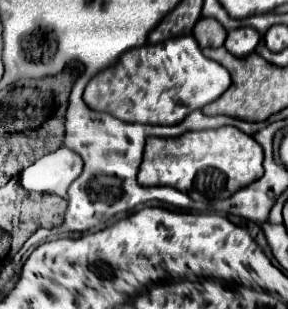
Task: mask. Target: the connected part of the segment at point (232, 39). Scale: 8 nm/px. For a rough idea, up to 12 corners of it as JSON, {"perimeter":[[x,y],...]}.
{"perimeter":[[251,27],[231,29],[225,47],[235,57],[255,51],[259,33]]}

